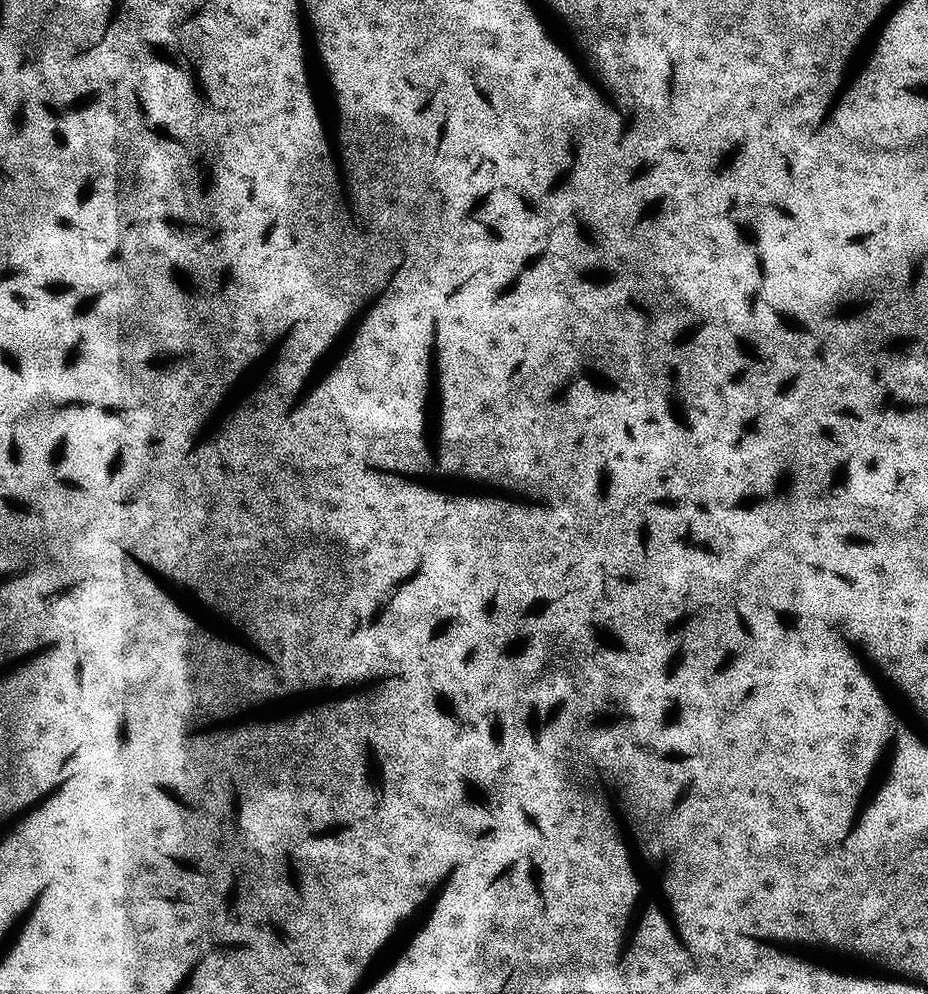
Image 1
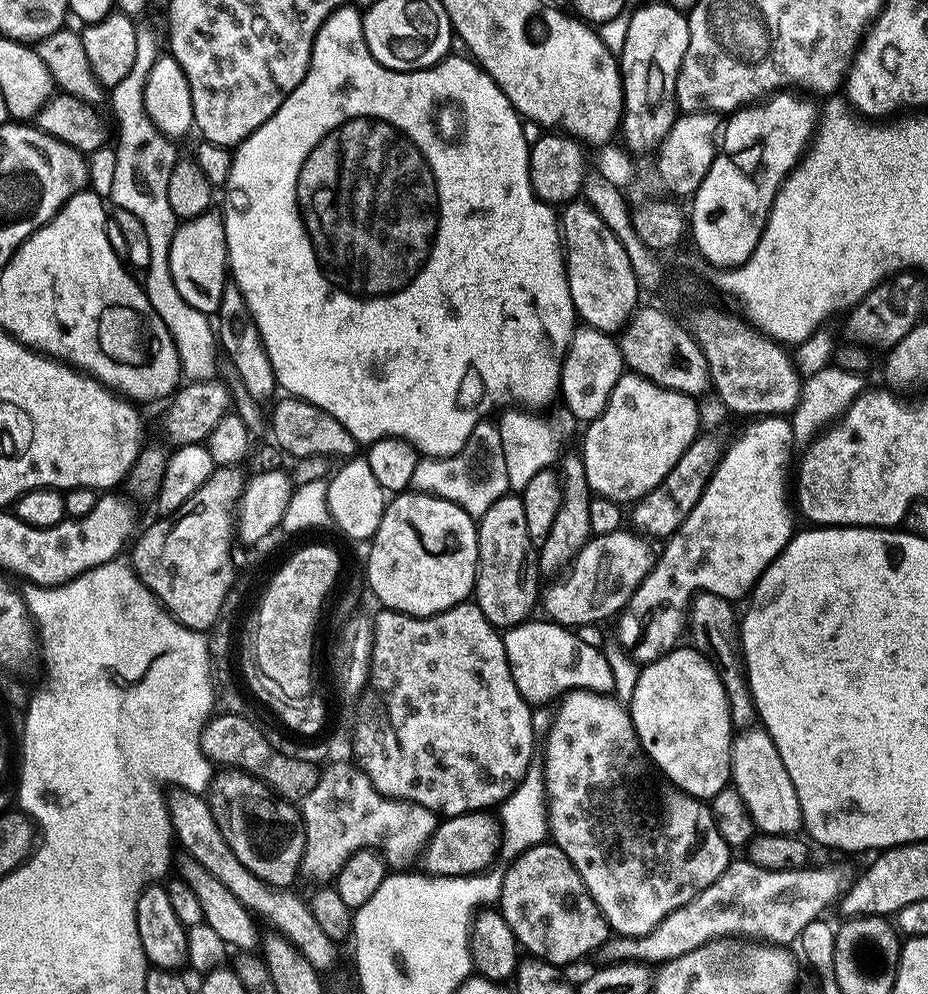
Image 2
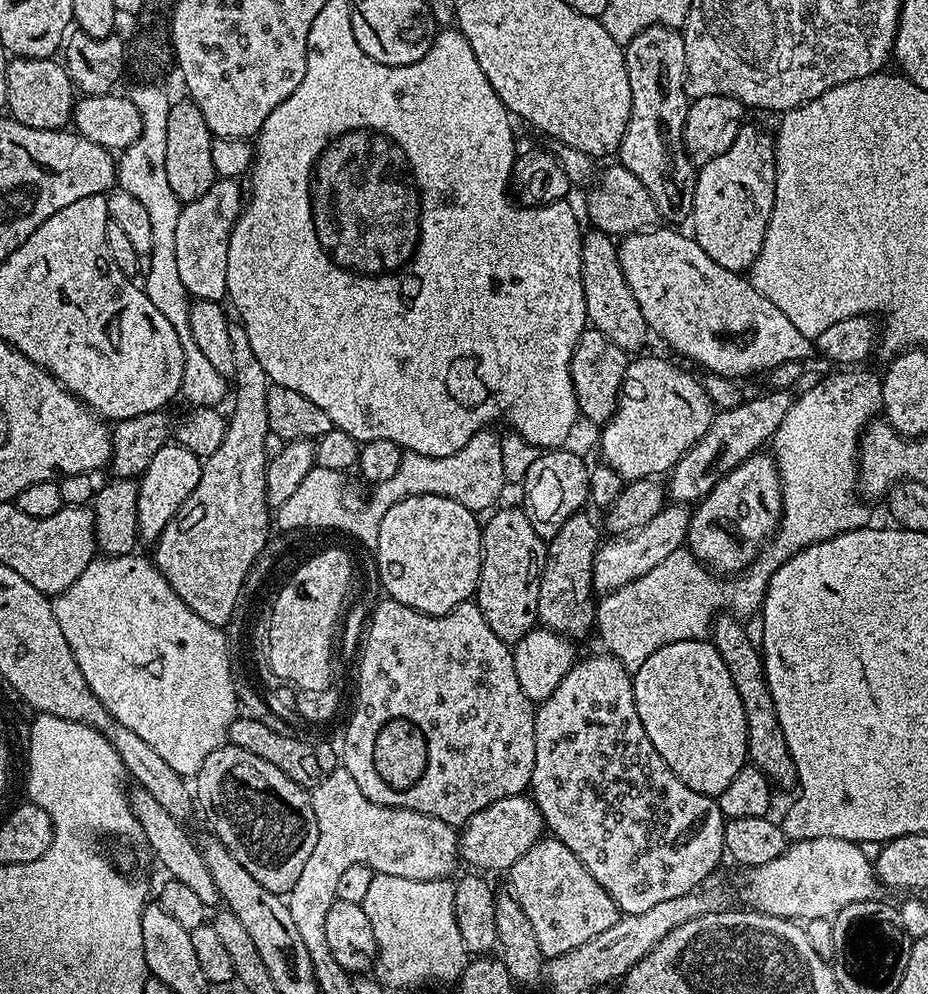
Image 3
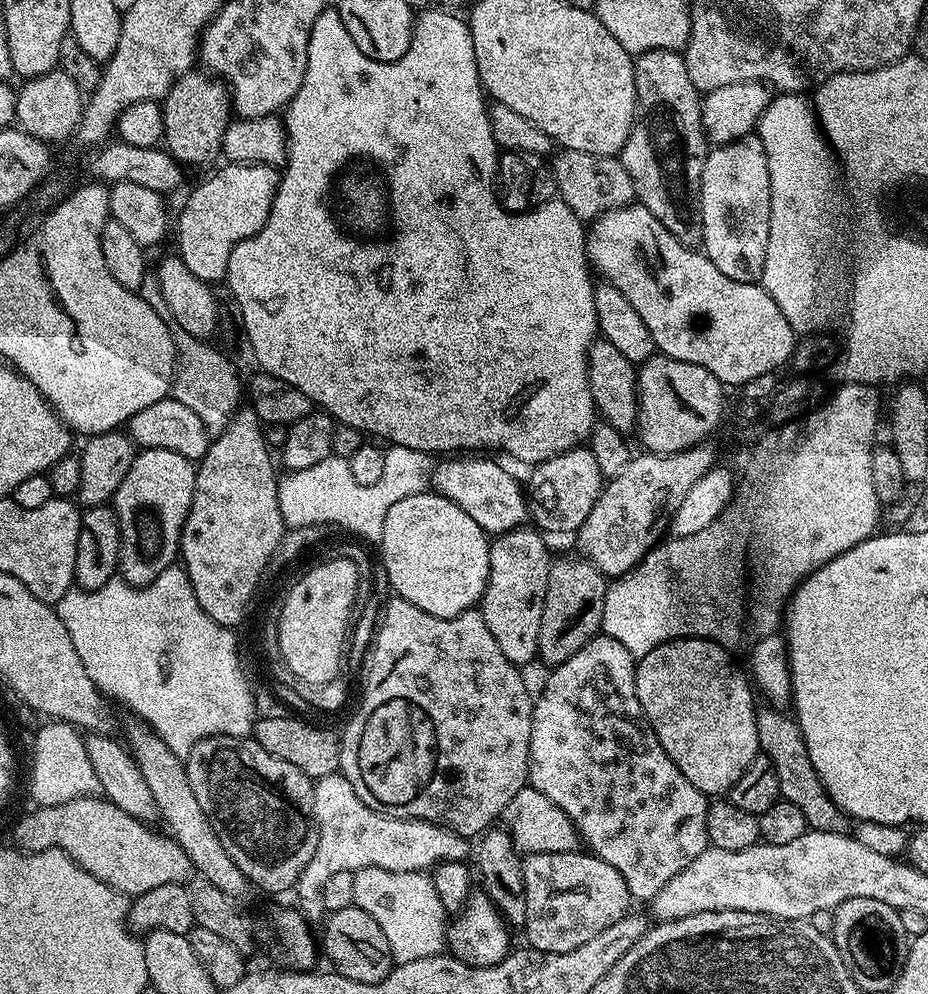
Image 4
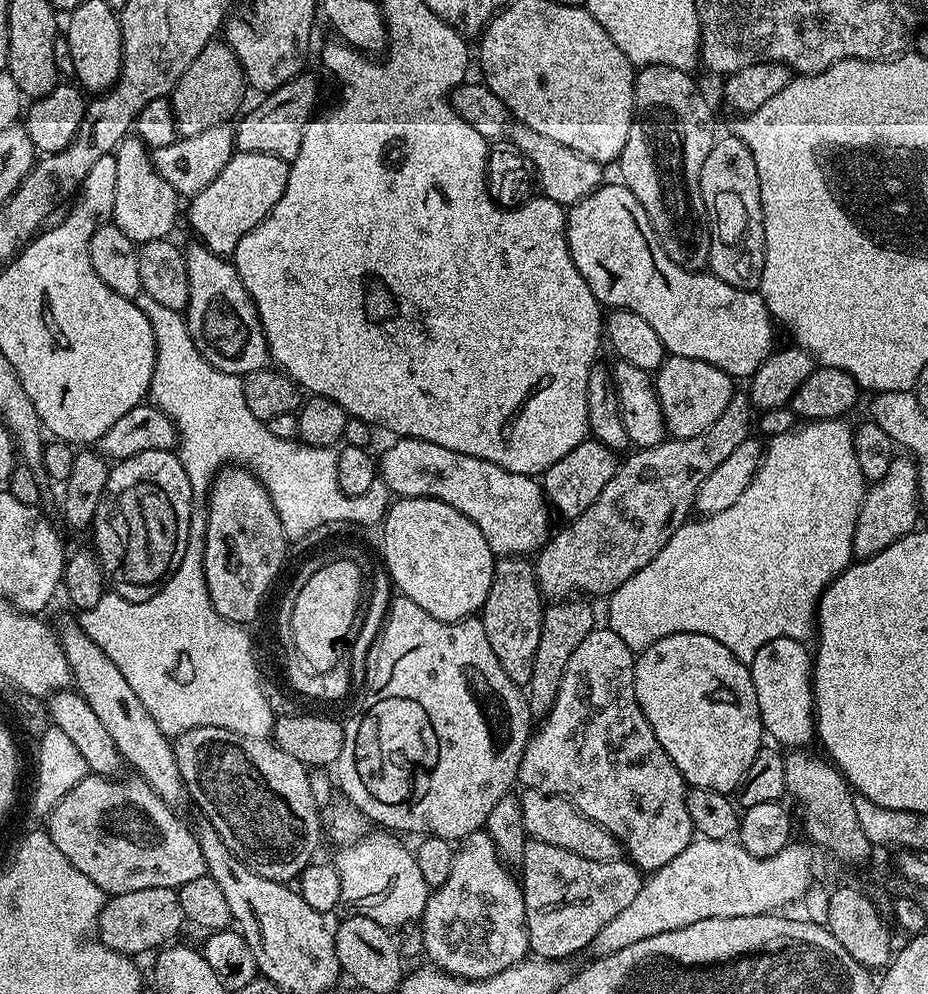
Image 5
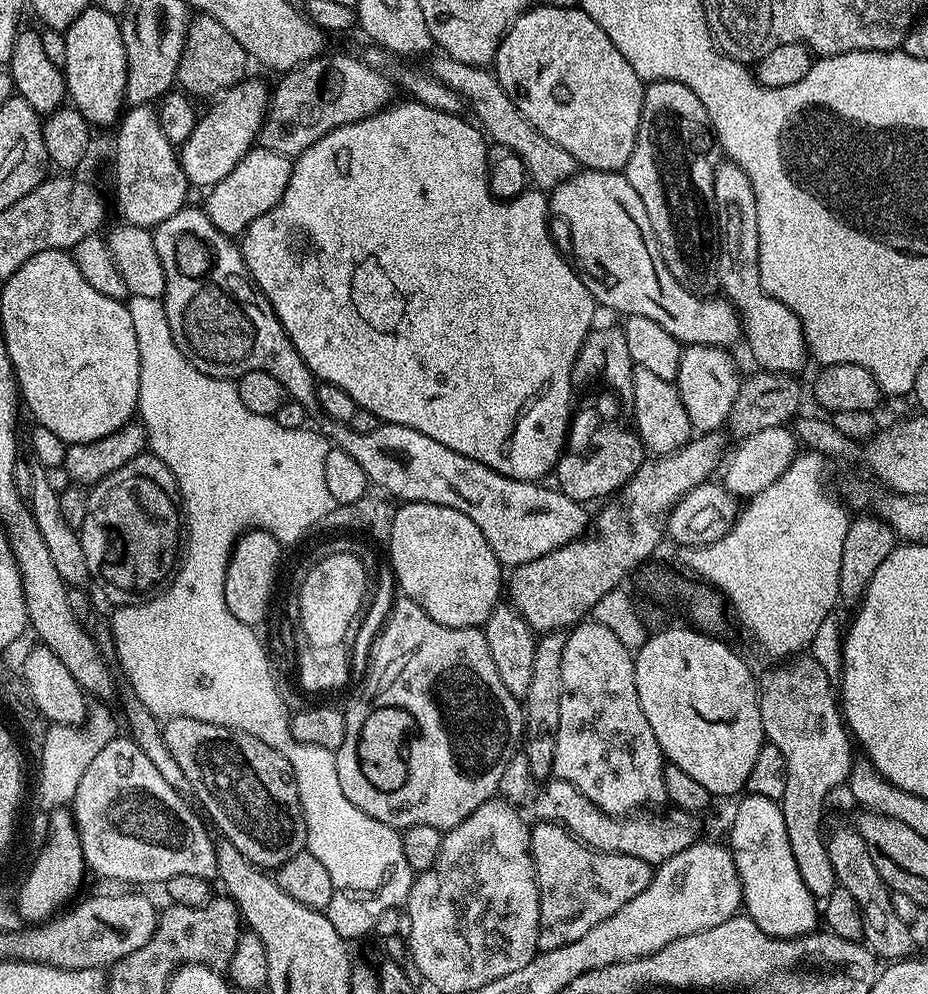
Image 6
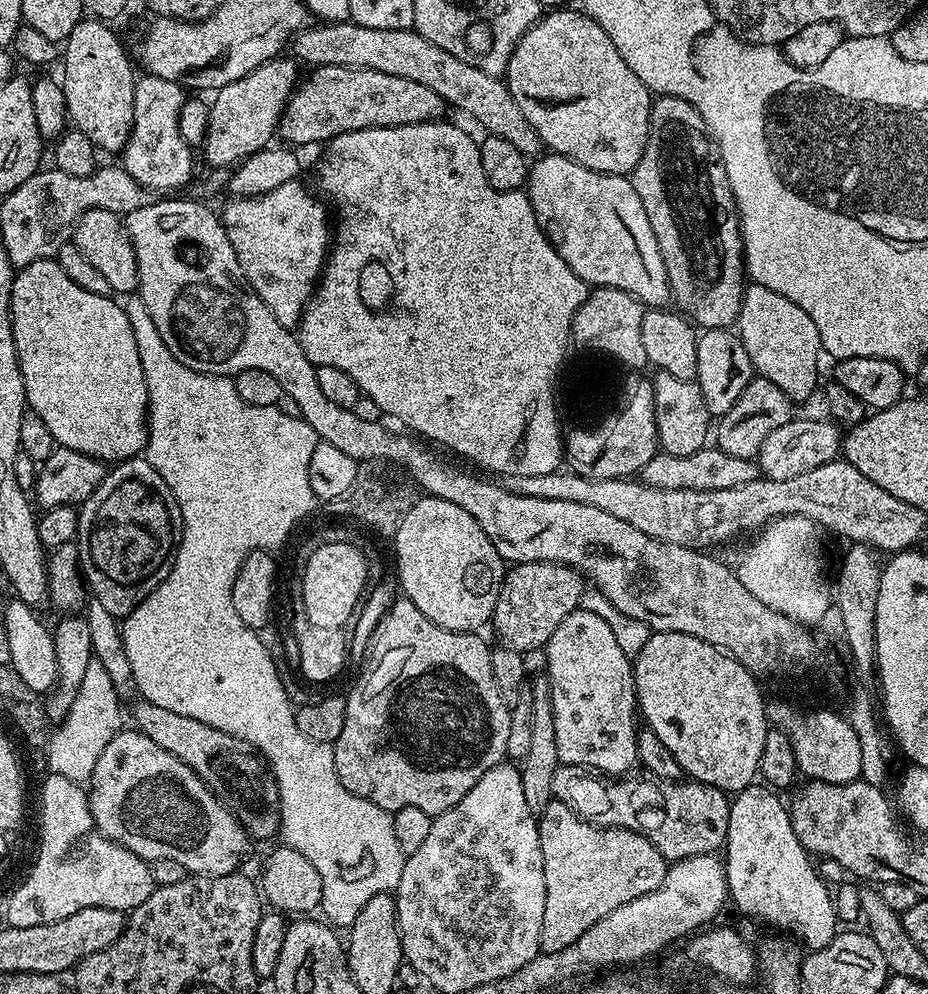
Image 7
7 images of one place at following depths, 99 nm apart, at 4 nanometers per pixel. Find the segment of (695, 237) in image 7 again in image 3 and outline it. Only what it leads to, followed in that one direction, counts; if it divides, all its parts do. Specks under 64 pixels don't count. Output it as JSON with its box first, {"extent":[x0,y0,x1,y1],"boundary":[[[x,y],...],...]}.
{"extent":[618,24,698,226],"boundary":[[[655,24],[642,30],[629,44],[623,45],[623,49],[632,109],[618,160],[646,186],[646,194],[654,198],[659,219],[680,226],[683,220],[685,223],[692,218],[698,171],[684,149],[684,127],[690,103],[684,38],[677,29]]]}

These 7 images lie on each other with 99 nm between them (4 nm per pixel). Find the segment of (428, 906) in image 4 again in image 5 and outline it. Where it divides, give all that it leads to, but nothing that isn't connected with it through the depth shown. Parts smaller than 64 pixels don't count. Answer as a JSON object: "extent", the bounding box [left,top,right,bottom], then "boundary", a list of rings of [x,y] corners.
{"extent":[334,830,430,930],"boundary":[[[376,830],[373,836],[361,835],[360,839],[351,841],[340,853],[334,857],[334,863],[338,870],[338,878],[342,878],[341,901],[349,904],[353,913],[370,918],[378,922],[383,928],[396,930],[399,924],[408,924],[419,921],[424,915],[424,907],[430,895],[430,889],[426,878],[422,878],[422,870],[418,870],[418,862],[411,851],[408,852],[399,844],[395,835],[384,830]]]}

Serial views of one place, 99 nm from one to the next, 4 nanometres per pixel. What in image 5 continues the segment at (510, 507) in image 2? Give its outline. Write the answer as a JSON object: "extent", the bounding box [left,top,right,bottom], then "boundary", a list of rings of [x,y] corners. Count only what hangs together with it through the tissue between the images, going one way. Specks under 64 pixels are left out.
{"extent":[478,556,545,686],"boundary":[[[522,556],[497,559],[490,594],[486,594],[486,602],[478,616],[490,647],[498,662],[502,662],[502,670],[506,670],[513,682],[521,686],[526,686],[530,682],[530,674],[534,674],[534,654],[538,654],[538,634],[542,634],[545,610],[545,605],[540,604],[542,593],[533,565],[531,559]]]}

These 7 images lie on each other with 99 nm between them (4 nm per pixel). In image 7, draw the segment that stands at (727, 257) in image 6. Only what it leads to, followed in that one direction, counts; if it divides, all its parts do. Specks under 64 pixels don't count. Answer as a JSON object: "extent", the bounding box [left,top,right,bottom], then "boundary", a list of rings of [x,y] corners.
{"extent":[738,283,822,402],"boundary":[[[749,283],[740,307],[738,335],[746,346],[756,376],[774,382],[774,386],[793,402],[811,398],[820,376],[822,349],[818,326],[814,326],[810,314],[806,314],[802,306],[794,306],[790,298],[782,298],[782,294],[766,290],[766,286]]]}

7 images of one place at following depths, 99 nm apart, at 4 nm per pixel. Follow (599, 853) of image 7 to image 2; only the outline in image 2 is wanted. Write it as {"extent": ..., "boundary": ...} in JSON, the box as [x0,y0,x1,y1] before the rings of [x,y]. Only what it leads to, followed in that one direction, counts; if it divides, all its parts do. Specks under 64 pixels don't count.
{"extent":[498,842,610,966],"boundary":[[[545,842],[535,844],[526,849],[511,861],[508,869],[503,869],[504,881],[500,887],[498,910],[506,918],[510,930],[516,935],[517,945],[527,955],[535,956],[538,960],[544,960],[548,964],[565,966],[580,960],[583,956],[595,953],[610,939],[610,929],[598,902],[590,898],[590,890],[586,890],[586,882],[574,870],[570,858],[557,844]]]}

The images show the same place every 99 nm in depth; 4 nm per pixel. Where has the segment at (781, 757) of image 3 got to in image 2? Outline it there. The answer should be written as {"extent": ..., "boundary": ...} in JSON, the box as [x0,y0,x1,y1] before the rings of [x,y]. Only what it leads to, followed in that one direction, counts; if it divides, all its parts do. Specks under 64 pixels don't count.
{"extent":[690,590,757,730],"boundary":[[[707,590],[701,591],[692,597],[690,601],[690,632],[692,628],[692,640],[697,652],[700,652],[716,668],[716,673],[722,678],[722,686],[726,690],[726,698],[732,704],[732,727],[736,730],[751,729],[757,723],[756,707],[750,694],[748,674],[744,670],[744,658],[740,643],[740,630],[738,627],[738,612],[735,612],[733,601],[722,598],[718,594]]]}

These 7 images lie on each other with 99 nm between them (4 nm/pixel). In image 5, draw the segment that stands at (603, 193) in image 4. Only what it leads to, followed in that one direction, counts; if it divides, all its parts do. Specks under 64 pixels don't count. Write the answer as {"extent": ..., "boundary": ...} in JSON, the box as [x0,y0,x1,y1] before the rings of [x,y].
{"extent":[510,122,605,206],"boundary":[[[523,122],[511,129],[510,140],[526,154],[526,158],[530,158],[530,162],[534,162],[536,183],[543,199],[571,206],[605,183],[605,169],[597,160],[578,154],[578,150],[570,150],[570,146],[562,146],[562,142],[554,142],[554,138],[546,138],[546,134],[538,134],[538,130],[530,130]]]}

